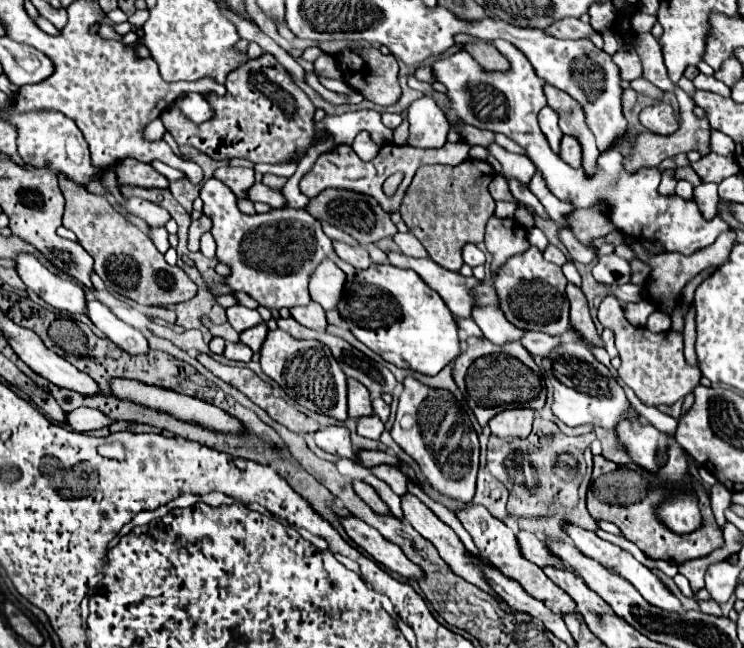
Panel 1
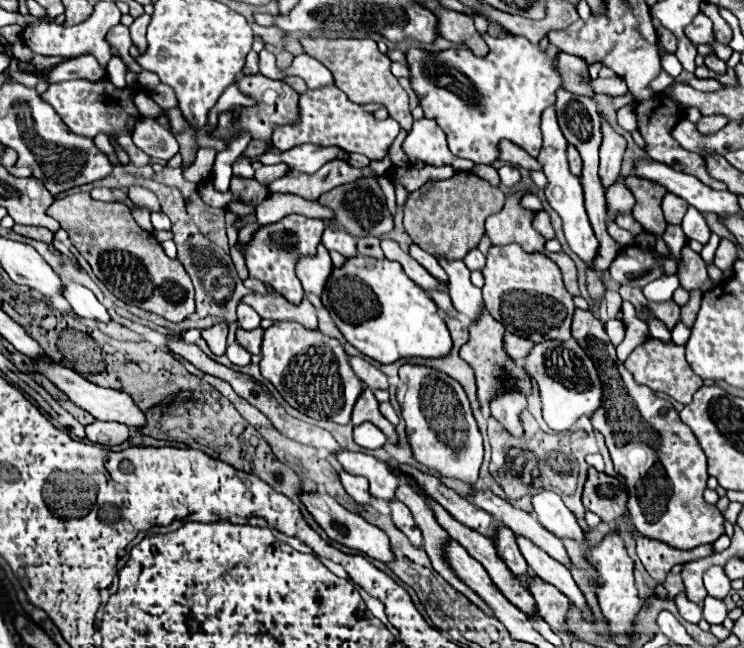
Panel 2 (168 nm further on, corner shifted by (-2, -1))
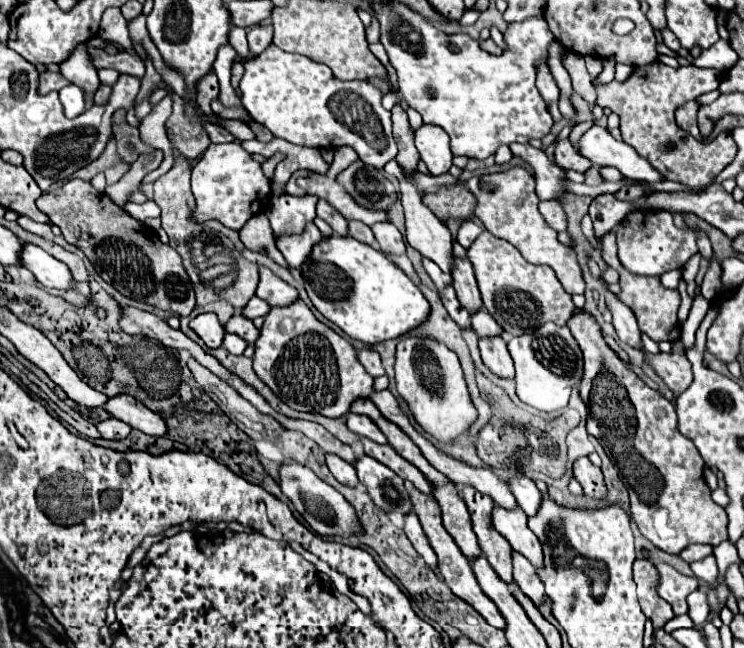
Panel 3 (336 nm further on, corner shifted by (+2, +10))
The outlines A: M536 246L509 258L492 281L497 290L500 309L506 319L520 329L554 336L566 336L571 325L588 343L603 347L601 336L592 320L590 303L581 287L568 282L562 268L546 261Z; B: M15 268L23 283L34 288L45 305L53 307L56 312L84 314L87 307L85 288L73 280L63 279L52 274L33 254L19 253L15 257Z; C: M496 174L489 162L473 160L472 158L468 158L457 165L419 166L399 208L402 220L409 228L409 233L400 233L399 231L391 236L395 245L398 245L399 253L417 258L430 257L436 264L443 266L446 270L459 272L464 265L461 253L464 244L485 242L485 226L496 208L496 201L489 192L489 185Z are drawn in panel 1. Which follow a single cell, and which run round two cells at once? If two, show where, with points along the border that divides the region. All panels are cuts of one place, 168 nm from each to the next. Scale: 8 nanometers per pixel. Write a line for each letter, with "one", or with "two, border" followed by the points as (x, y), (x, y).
A: two, border (567, 281), (565, 293), (569, 304), (568, 321), (570, 324)
B: one
C: two, border (409, 233), (420, 242), (428, 256)

